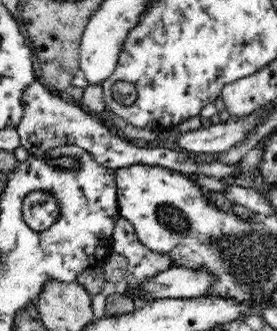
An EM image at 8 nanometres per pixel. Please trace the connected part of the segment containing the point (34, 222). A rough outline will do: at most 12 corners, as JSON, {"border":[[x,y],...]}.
{"border":[[53,194],[23,200],[22,217],[35,232],[59,220]]}

